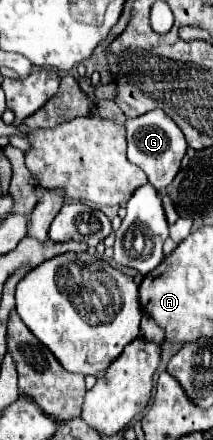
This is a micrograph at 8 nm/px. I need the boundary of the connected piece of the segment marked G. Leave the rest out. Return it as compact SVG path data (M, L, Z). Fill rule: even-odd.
M159 108L151 110L139 118L127 120L125 132L127 132L127 158L147 174L149 182L157 190L163 190L177 176L181 160L187 152L187 142L183 138L183 132Z

